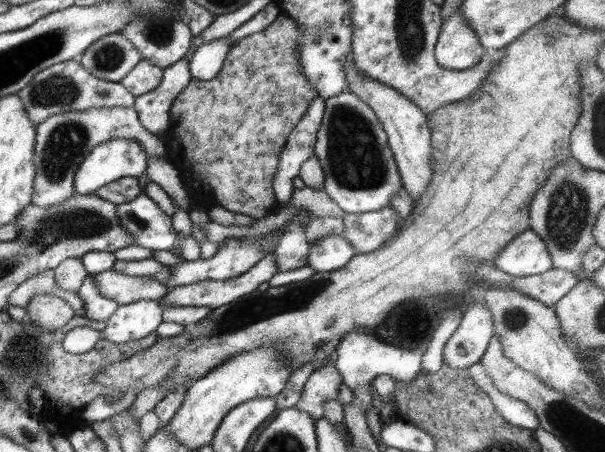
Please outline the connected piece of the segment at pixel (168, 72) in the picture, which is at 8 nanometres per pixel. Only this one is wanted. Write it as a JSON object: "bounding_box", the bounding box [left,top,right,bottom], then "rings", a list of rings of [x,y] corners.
{"bounding_box":[134,56,191,137],"rings":[[[185,56],[179,58],[162,70],[162,80],[157,88],[134,97],[138,119],[152,135],[162,137],[169,131],[169,106],[191,80],[188,65]]]}

